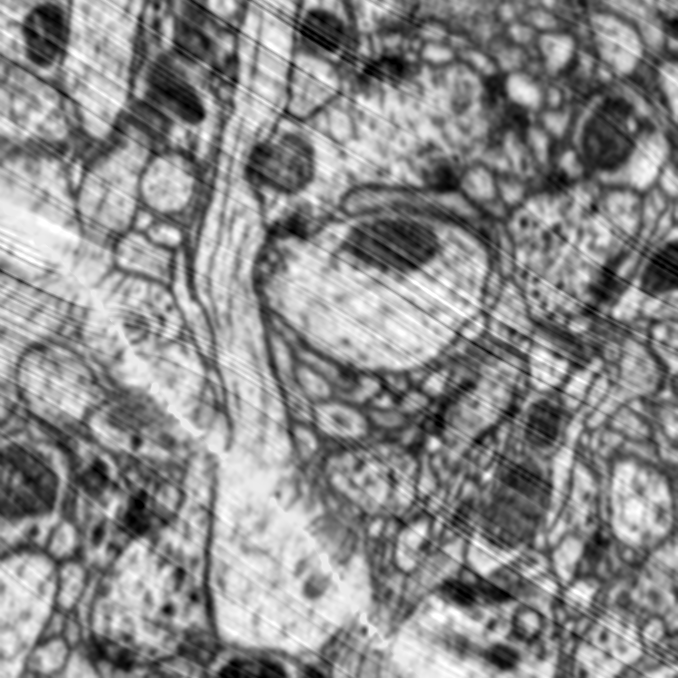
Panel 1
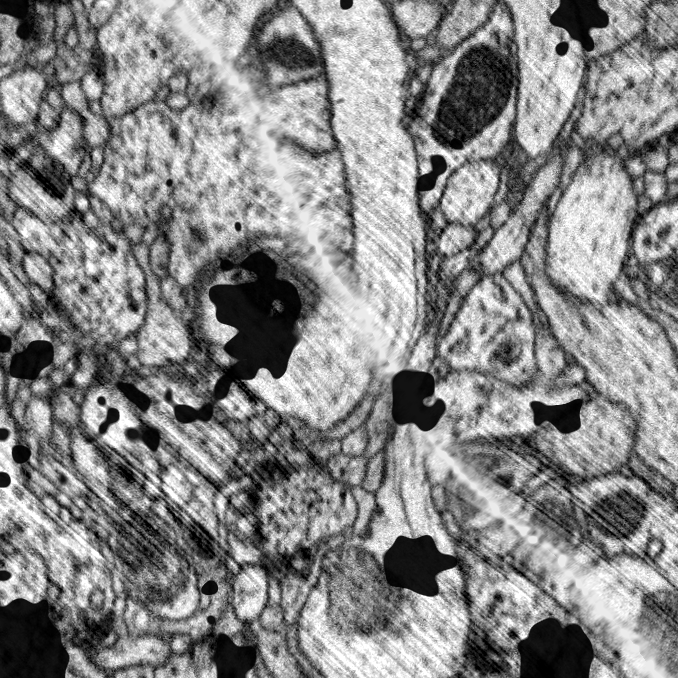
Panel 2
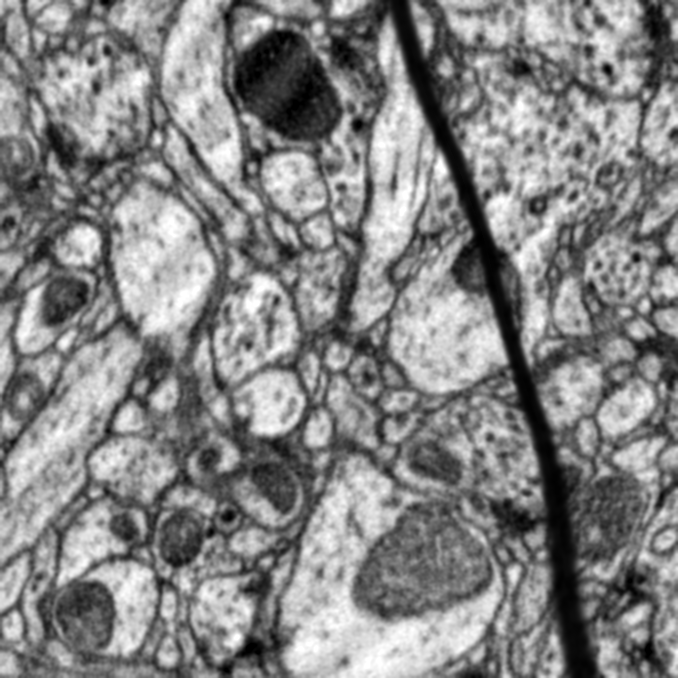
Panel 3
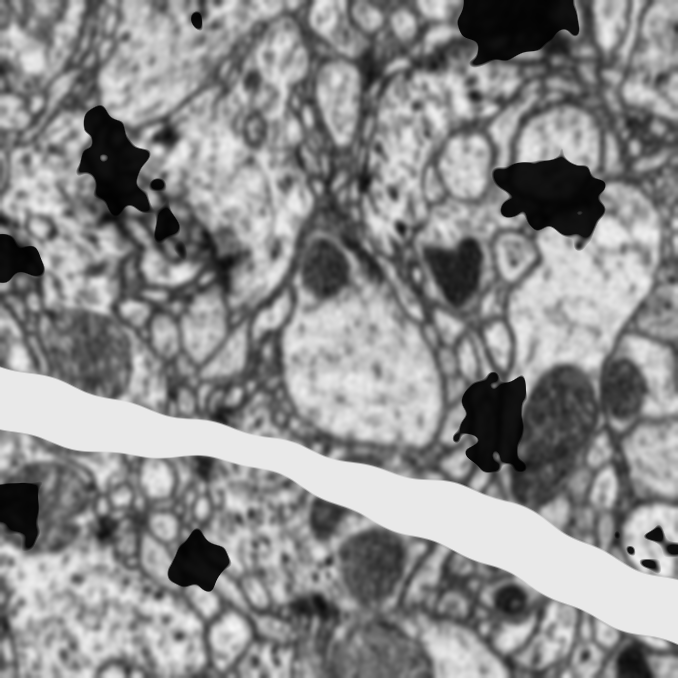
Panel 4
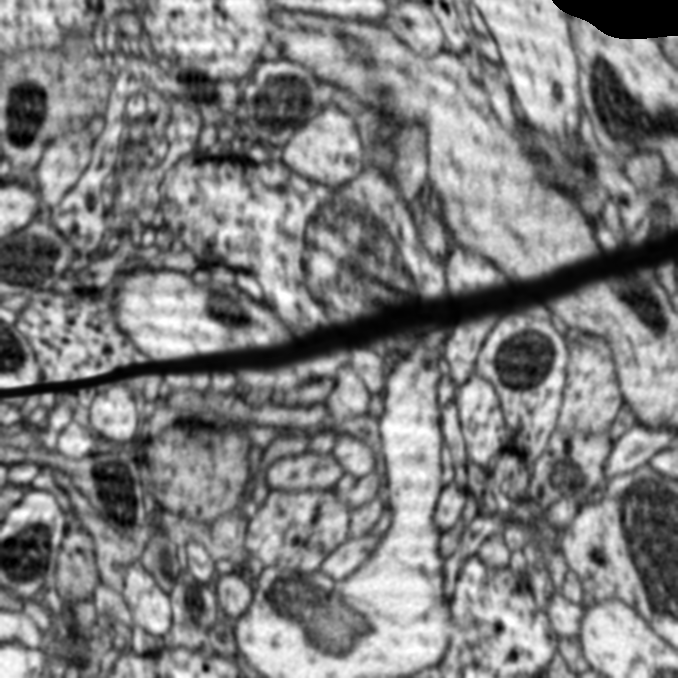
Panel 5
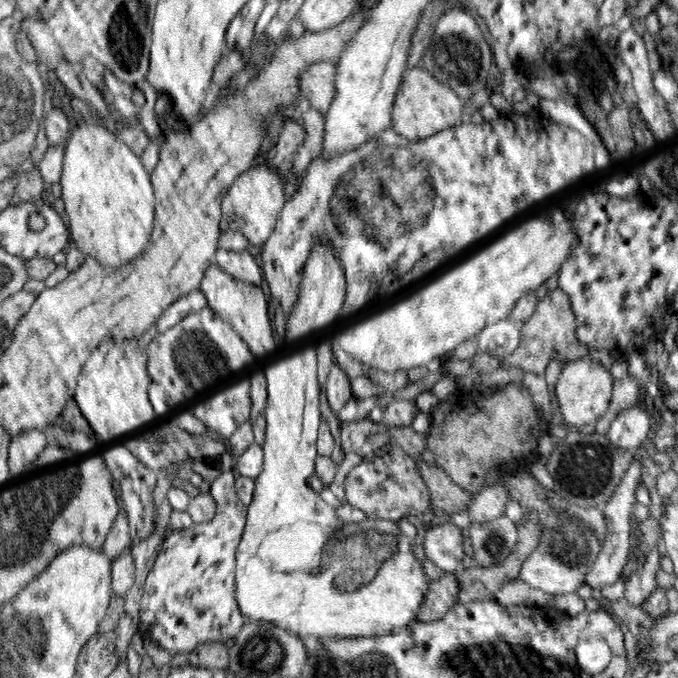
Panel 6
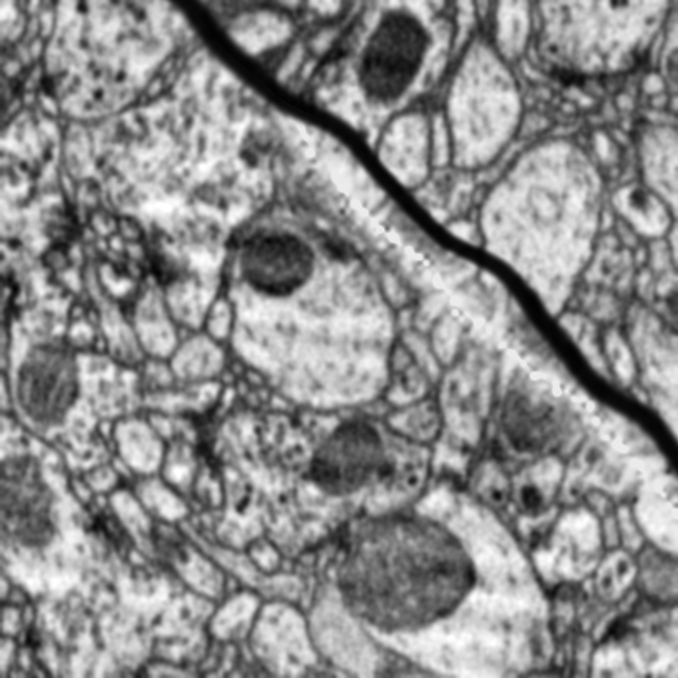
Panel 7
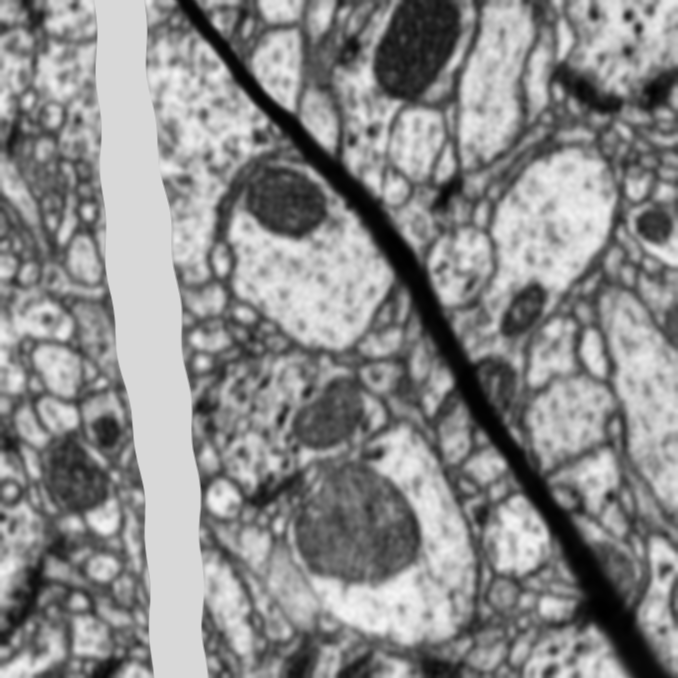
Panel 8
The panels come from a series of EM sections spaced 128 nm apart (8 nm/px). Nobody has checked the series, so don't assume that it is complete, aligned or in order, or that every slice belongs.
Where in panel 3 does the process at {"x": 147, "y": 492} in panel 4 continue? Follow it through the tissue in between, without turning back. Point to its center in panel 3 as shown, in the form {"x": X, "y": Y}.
{"x": 625, "y": 408}

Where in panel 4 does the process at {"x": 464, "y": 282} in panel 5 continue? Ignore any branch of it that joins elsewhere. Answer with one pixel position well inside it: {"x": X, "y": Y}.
{"x": 463, "y": 164}

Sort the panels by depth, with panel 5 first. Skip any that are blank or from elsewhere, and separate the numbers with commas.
5, 6, 1, 2, 3, 8, 7, 4

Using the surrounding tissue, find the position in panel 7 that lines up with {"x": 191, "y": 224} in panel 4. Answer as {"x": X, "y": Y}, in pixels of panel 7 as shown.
{"x": 135, "y": 231}

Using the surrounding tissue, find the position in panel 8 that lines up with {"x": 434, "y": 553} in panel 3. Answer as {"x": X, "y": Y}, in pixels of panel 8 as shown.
{"x": 344, "y": 506}

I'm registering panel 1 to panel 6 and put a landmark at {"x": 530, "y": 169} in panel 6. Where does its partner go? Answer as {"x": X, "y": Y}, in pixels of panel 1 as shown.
{"x": 414, "y": 114}

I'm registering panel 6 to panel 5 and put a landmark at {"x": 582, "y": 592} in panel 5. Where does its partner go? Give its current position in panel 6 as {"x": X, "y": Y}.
{"x": 113, "y": 542}

